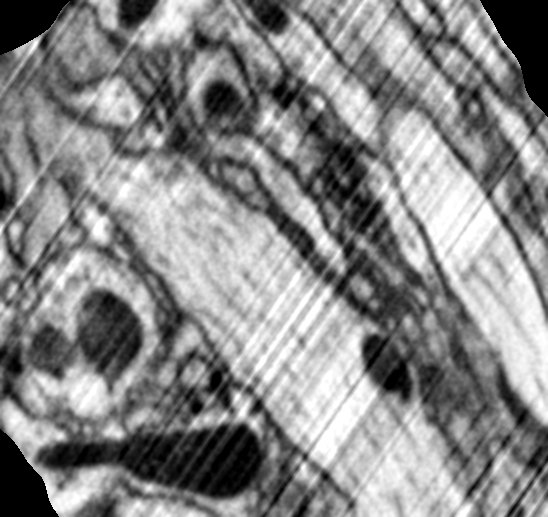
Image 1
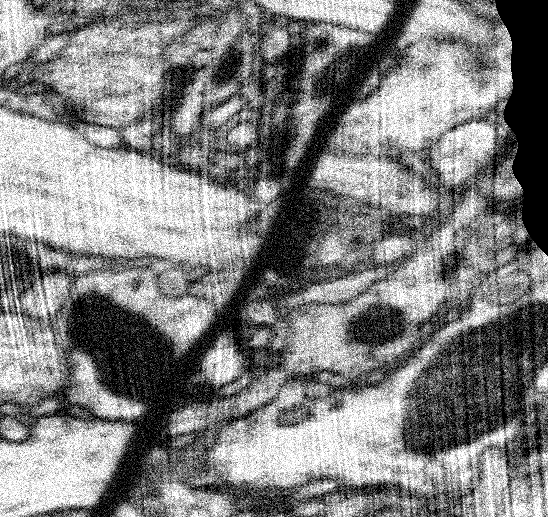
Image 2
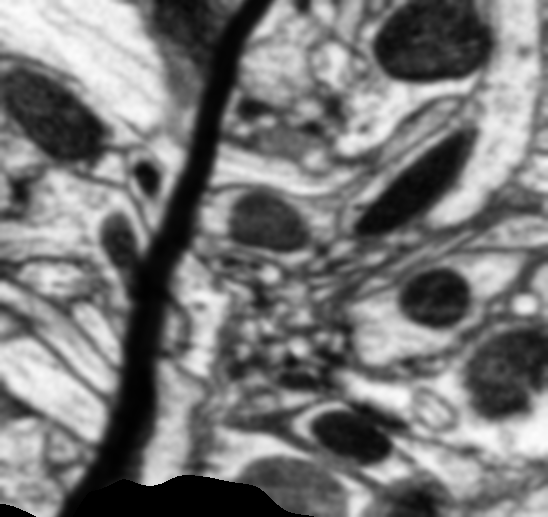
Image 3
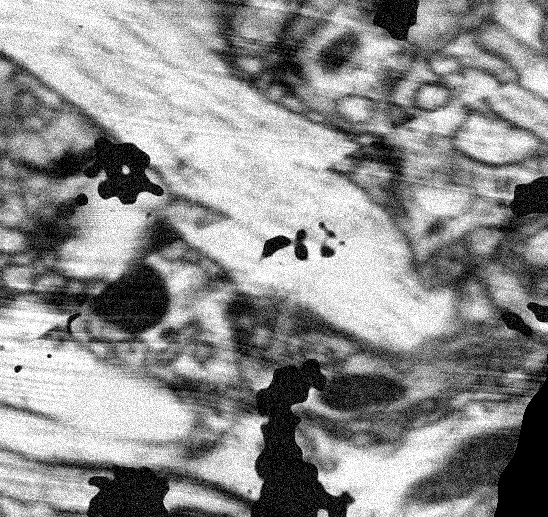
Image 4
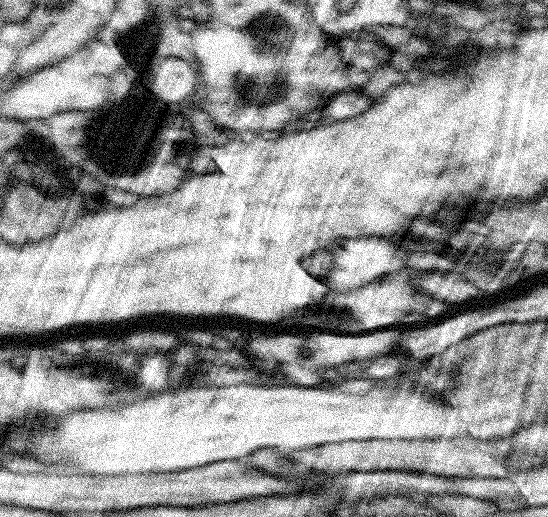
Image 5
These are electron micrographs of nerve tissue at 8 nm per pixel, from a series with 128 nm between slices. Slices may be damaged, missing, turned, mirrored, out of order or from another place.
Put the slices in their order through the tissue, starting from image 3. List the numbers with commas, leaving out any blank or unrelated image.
3, 2, 4, 5, 1

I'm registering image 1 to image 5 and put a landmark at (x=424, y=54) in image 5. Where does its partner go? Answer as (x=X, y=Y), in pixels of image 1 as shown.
(x=16, y=190)

